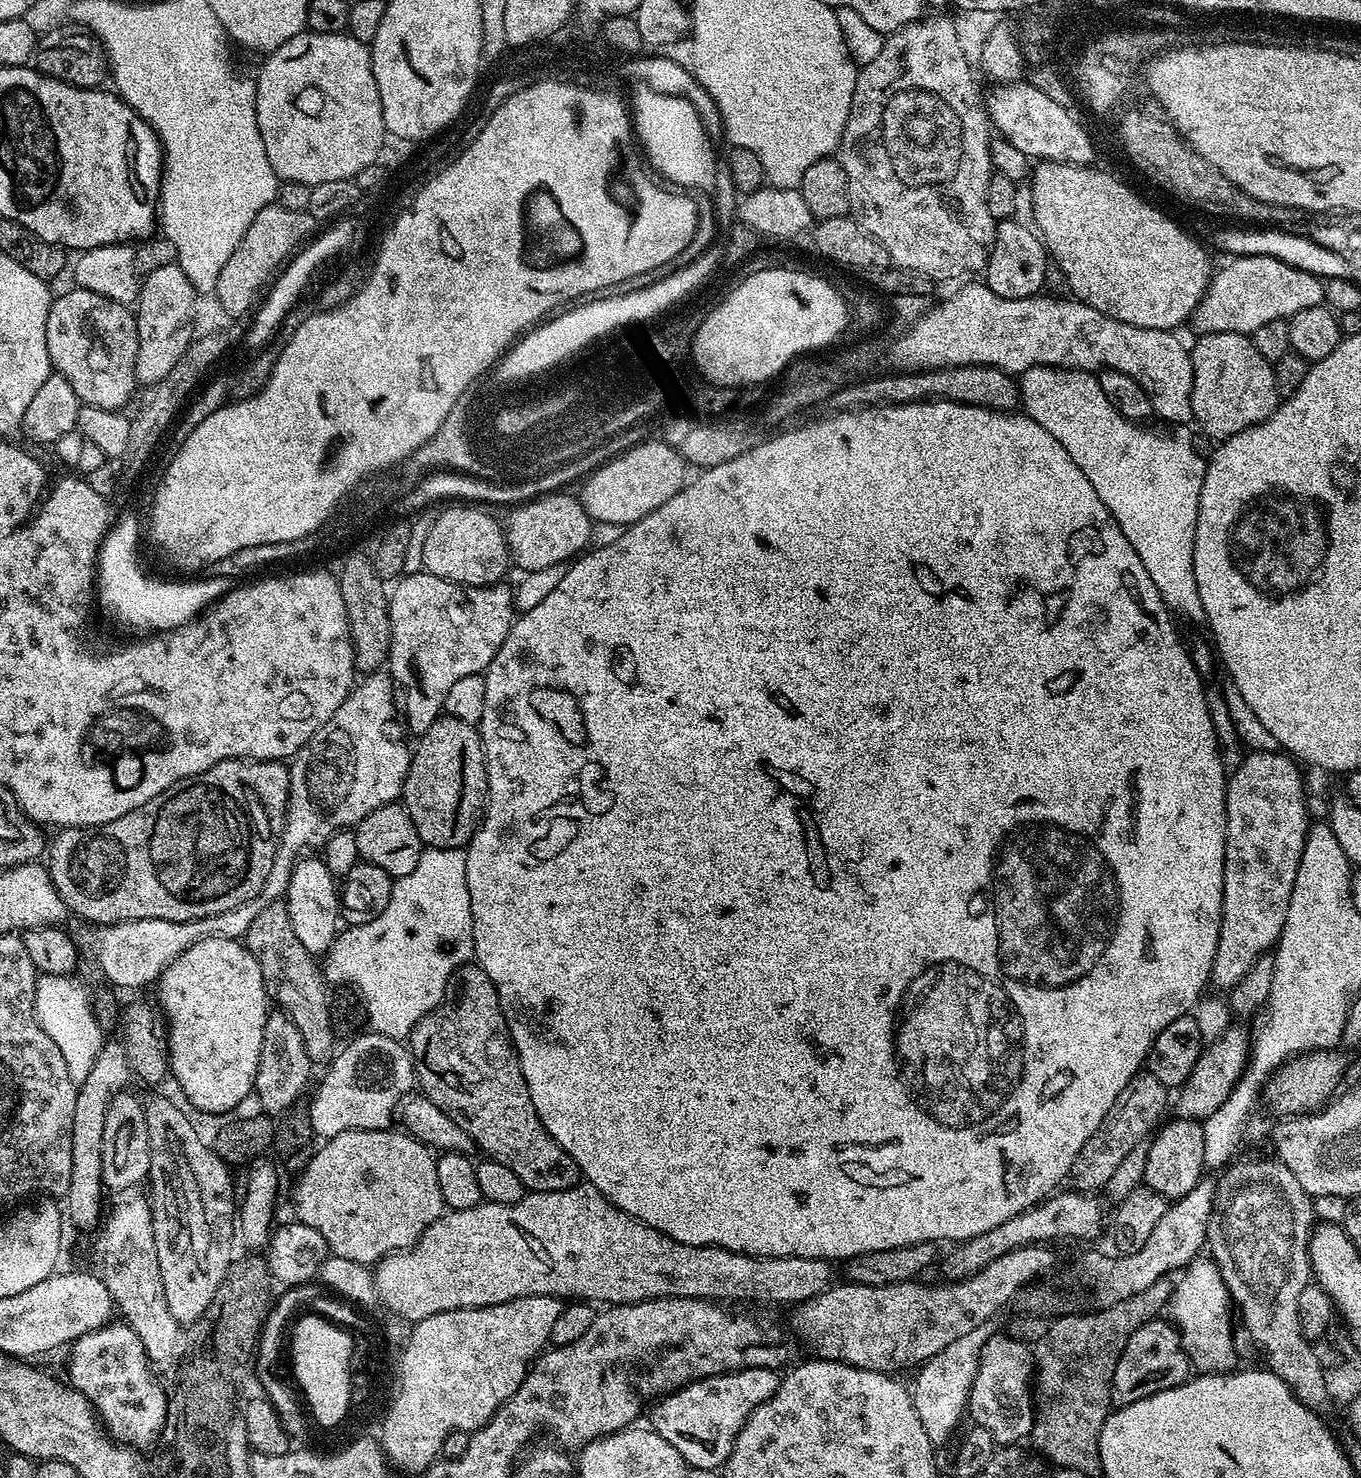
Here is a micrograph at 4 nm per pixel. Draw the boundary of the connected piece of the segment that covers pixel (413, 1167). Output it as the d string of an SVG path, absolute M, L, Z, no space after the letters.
M349 1128L346 1132L340 1132L336 1136L329 1136L321 1143L324 1144L321 1148L319 1145L311 1153L308 1164L295 1177L295 1180L297 1179L296 1189L292 1192L292 1208L296 1211L295 1219L306 1226L314 1226L314 1230L318 1230L318 1234L322 1234L322 1238L326 1238L328 1250L331 1255L350 1258L350 1262L375 1266L384 1257L391 1254L391 1252L403 1252L405 1248L410 1248L413 1244L418 1243L420 1235L438 1217L444 1215L446 1205L442 1198L442 1190L438 1190L438 1170L436 1169L436 1156L433 1149L429 1148L427 1144L423 1144L420 1140L417 1140L415 1136L408 1135L407 1131L396 1131L385 1130L383 1128L379 1128L378 1130L354 1130L353 1128Z

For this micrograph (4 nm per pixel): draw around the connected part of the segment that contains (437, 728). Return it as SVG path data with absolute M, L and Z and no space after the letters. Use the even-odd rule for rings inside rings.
M444 714L415 741L408 772L405 775L402 803L418 830L418 838L429 848L464 848L472 840L484 818L488 799L488 767L484 764L484 741L477 725L462 722L462 718Z

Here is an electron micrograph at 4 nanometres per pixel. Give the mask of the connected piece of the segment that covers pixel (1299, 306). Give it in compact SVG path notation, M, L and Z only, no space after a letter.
M1238 256L1228 260L1225 268L1217 267L1208 284L1208 290L1200 299L1190 321L1191 327L1196 327L1197 333L1206 332L1243 332L1250 334L1258 330L1258 326L1275 320L1288 320L1298 310L1306 310L1310 306L1324 304L1324 280L1308 273L1306 270L1295 269L1294 266L1280 262L1273 257Z

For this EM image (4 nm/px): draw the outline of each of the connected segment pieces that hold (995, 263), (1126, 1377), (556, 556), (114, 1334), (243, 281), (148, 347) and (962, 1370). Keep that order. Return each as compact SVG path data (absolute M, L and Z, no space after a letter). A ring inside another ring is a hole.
M1013 218L997 223L992 249L983 265L983 283L1002 298L1030 298L1041 295L1045 291L1044 283L1048 280L1050 257L1044 241L1029 225L1028 229L1018 221L1019 219Z
M1164 1318L1148 1320L1130 1336L1111 1378L1113 1407L1124 1408L1164 1389L1183 1384L1190 1376L1190 1361L1174 1324Z
M557 490L551 494L538 496L516 506L520 508L514 509L509 514L508 524L506 520L506 535L508 550L515 567L517 564L524 572L542 570L542 566L554 566L571 561L573 558L579 557L589 547L588 539L592 536L594 521L588 517L584 505L580 503L579 499L575 495L567 496L566 493L567 491Z
M109 1322L104 1324L100 1329L96 1329L90 1333L82 1334L81 1337L71 1342L70 1350L72 1350L72 1353L70 1353L68 1356L68 1376L66 1375L66 1380L67 1383L71 1384L72 1387L76 1389L76 1391L80 1392L92 1404L93 1410L96 1412L97 1416L100 1417L100 1423L108 1429L108 1434L113 1440L121 1444L130 1445L137 1450L145 1450L144 1448L150 1447L151 1444L159 1438L160 1431L162 1431L164 1428L164 1423L166 1423L167 1420L169 1423L170 1396L169 1393L168 1396L166 1393L164 1393L163 1386L160 1385L158 1381L156 1381L158 1376L149 1363L147 1352L143 1348L142 1339L127 1322L119 1322L120 1324L116 1323L117 1322Z
M278 202L267 204L262 210L258 210L258 218L250 222L246 234L242 234L242 242L234 246L234 254L230 254L226 266L222 266L218 274L214 299L220 303L221 310L228 316L240 316L248 311L251 313L258 297L277 275L281 265L313 235L312 227L314 221L308 211L286 210Z
M175 262L160 264L141 279L138 303L134 308L138 326L136 376L157 380L174 369L194 339L192 319L196 316L196 299L196 287Z
M986 1323L970 1330L970 1334L962 1334L962 1338L950 1342L946 1350L938 1350L934 1358L924 1361L915 1369L916 1381L910 1384L912 1405L918 1418L922 1418L922 1426L926 1426L926 1434L934 1446L946 1443L955 1434L960 1418L965 1417L968 1395L978 1370L980 1352L985 1342L994 1335L992 1327L991 1323Z

